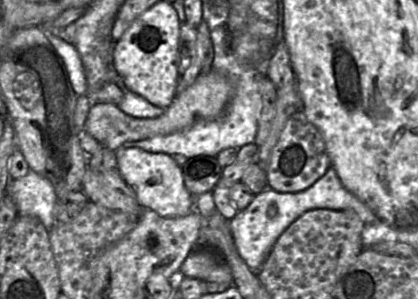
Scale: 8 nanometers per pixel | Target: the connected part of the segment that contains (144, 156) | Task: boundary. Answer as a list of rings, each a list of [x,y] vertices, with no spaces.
[[[121,147],[115,153],[120,174],[143,208],[151,209],[163,217],[186,216],[195,210],[195,199],[184,184],[182,167],[172,155],[148,152],[137,147]]]

